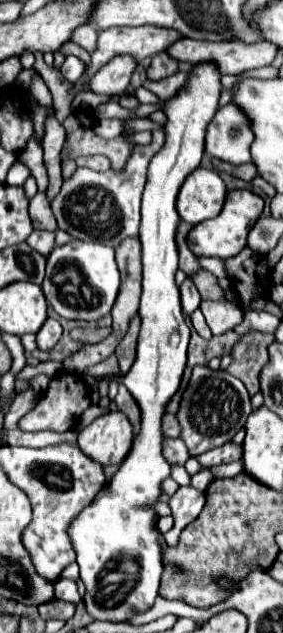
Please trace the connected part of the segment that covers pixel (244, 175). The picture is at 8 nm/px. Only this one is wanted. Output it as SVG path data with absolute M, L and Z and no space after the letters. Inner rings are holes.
M221 162L217 164L217 170L223 170L227 174L233 174L245 182L249 182L253 176L257 176L257 170L253 164L239 164L239 166L233 166L233 164L227 164L227 162Z

